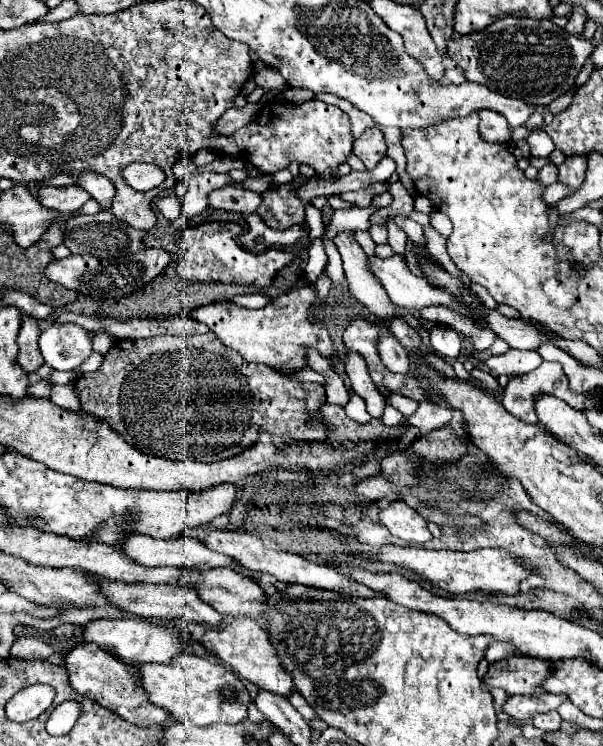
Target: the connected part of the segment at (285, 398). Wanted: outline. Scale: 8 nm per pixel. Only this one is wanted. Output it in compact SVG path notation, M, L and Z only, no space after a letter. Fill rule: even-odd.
M214 333L192 337L158 335L136 341L116 341L116 345L104 355L100 369L94 373L84 373L74 387L82 403L82 411L110 421L110 425L142 453L166 459L194 459L212 463L234 457L238 451L244 451L256 443L260 431L290 435L296 441L302 441L304 433L316 433L326 439L322 425L308 427L304 423L306 413L316 417L318 407L326 401L324 385L288 379L268 365L248 363L236 351L228 349Z

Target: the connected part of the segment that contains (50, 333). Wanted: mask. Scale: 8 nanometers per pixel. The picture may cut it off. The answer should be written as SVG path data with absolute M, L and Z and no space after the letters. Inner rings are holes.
M72 323L50 325L42 331L38 345L44 361L56 371L72 371L92 353L86 329Z

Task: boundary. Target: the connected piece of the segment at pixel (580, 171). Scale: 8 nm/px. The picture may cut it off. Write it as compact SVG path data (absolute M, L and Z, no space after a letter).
M572 155L566 157L566 161L562 165L558 165L560 175L558 181L570 185L574 191L582 185L584 181L584 173L586 173L586 157L584 155Z

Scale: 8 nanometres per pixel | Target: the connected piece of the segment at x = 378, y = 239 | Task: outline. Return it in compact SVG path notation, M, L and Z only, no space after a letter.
M372 225L372 227L370 227L370 235L372 235L372 239L374 239L376 245L388 243L388 231L386 231L386 225Z

